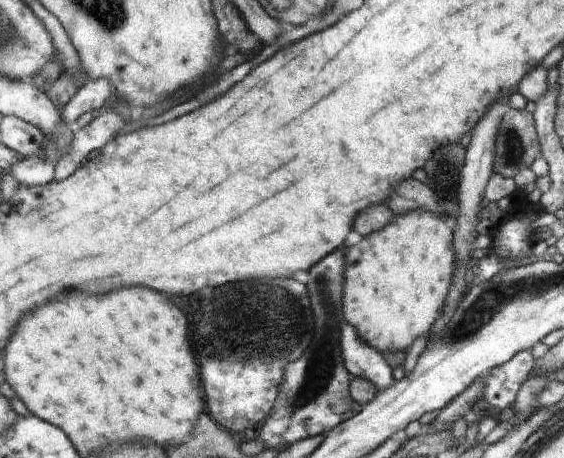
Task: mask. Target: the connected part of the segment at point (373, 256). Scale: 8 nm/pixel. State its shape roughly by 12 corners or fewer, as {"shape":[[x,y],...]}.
{"shape":[[395,215],[348,251],[346,321],[410,347],[449,295],[452,229]]}

